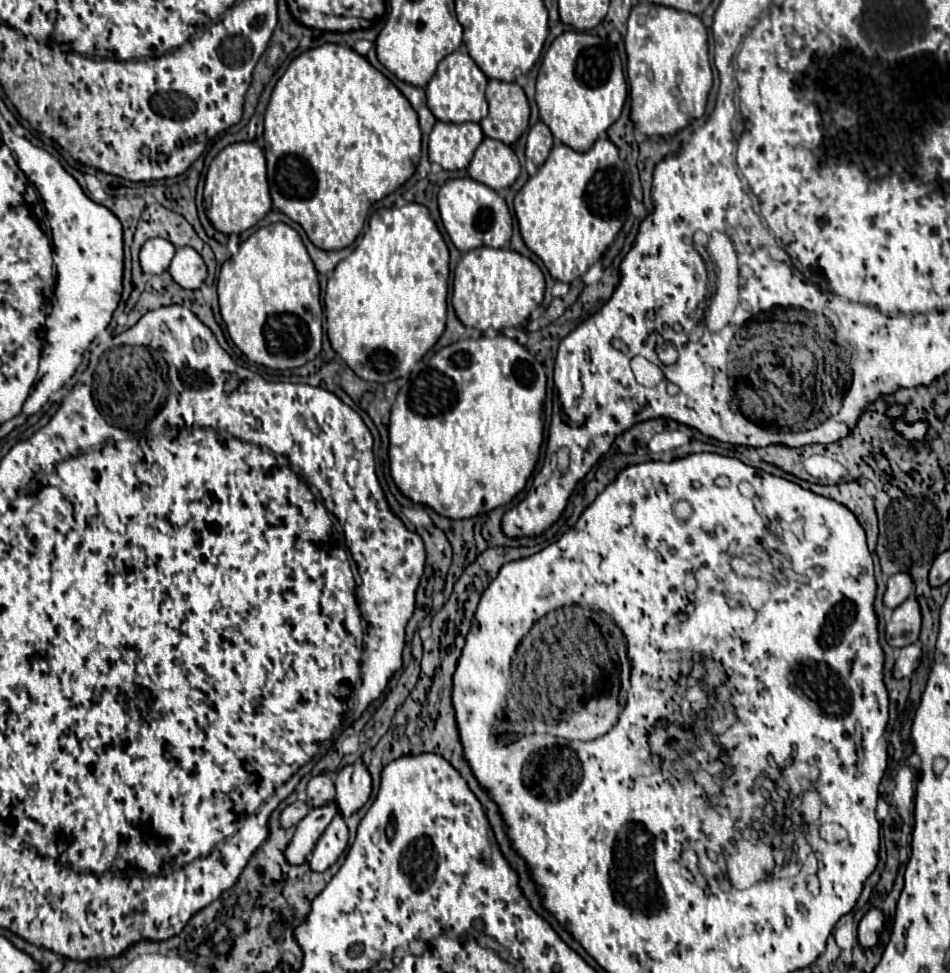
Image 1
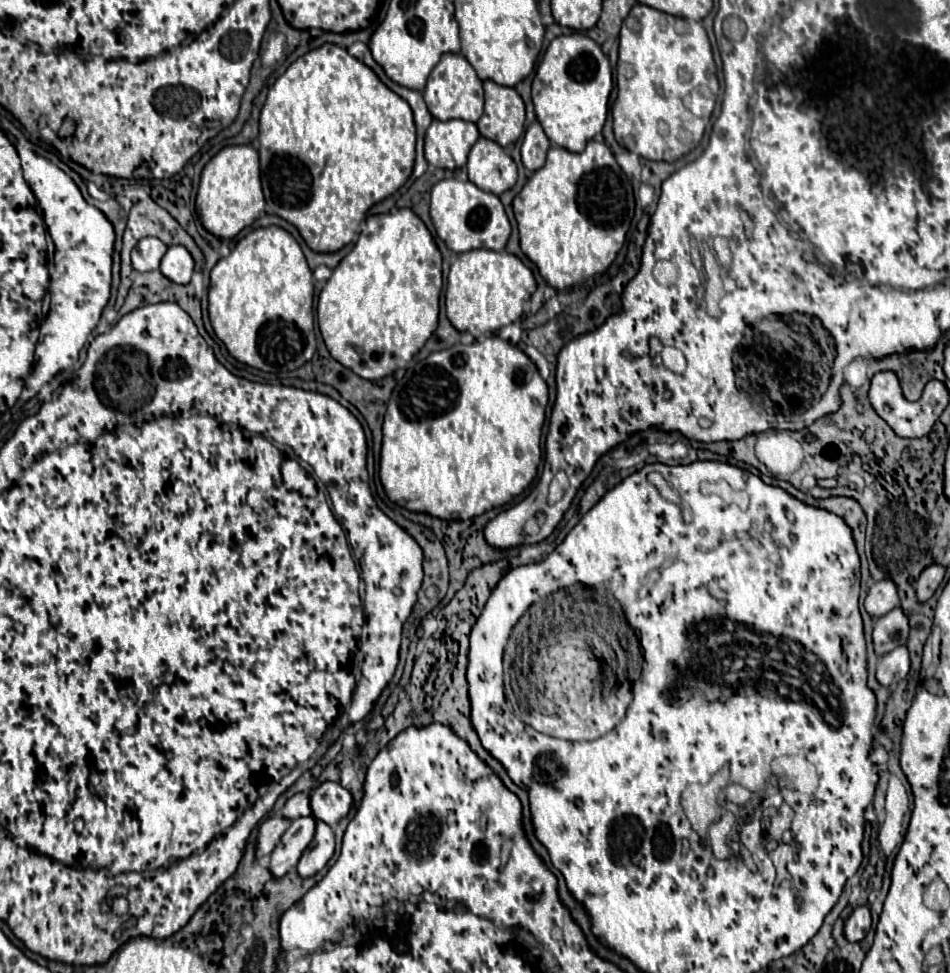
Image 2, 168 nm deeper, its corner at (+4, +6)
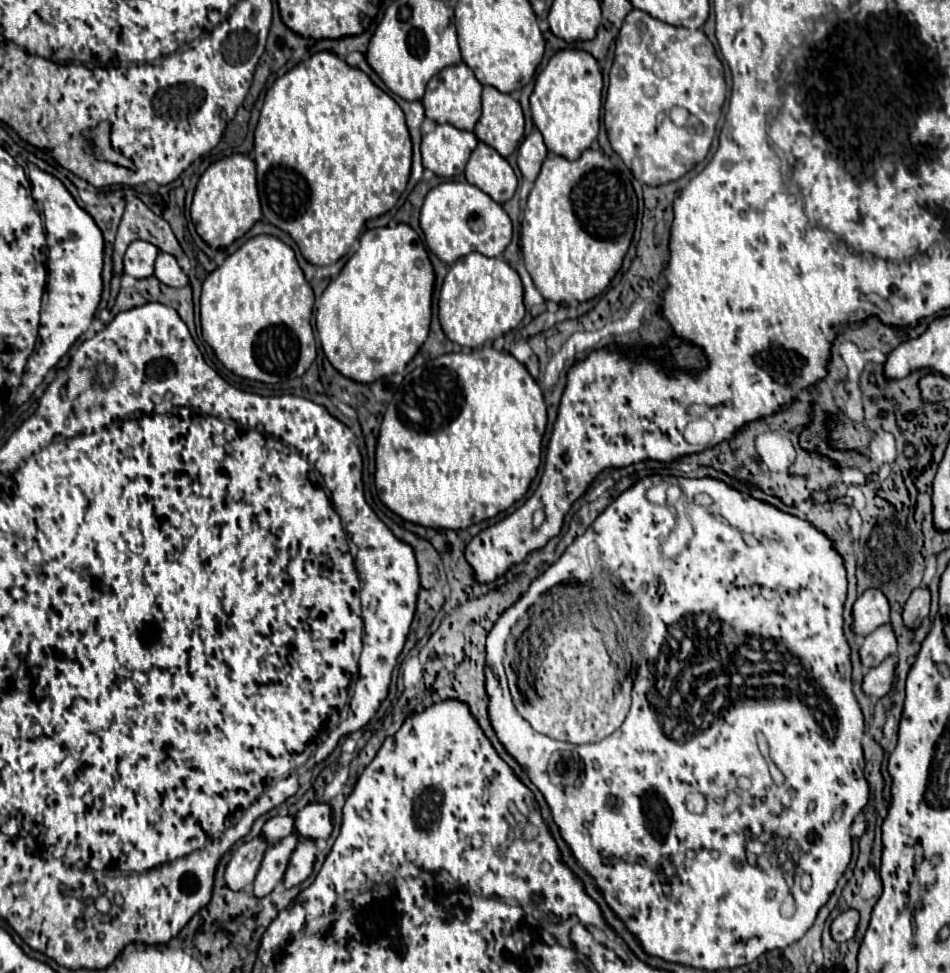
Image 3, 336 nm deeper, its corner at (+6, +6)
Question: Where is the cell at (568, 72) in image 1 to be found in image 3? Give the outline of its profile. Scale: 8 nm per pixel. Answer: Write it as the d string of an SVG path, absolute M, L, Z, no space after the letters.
M564 48L548 60L548 66L536 78L534 92L530 96L532 118L536 128L542 132L548 150L568 160L576 160L580 152L590 148L600 128L602 88L602 72L590 52L578 48Z

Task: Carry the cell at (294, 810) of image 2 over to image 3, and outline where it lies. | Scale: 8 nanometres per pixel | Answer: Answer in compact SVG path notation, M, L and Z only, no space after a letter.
M278 814L278 816L270 818L262 828L262 834L266 836L266 840L270 844L276 844L280 838L284 838L292 832L294 832L294 816L290 816L290 814Z

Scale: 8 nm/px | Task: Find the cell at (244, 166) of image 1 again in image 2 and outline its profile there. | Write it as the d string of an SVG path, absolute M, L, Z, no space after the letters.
M250 144L226 146L204 166L196 194L196 212L202 226L216 238L234 238L264 212L258 152Z

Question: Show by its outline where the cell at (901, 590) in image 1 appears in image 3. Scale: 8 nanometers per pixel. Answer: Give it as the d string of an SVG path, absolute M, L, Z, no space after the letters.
M870 588L858 596L854 604L854 630L858 636L866 636L880 624L890 620L890 604L882 590Z

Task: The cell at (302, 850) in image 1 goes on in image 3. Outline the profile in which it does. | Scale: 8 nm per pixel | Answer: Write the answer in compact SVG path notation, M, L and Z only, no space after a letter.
M294 832L266 850L262 866L260 866L256 880L254 880L254 894L256 896L270 894L272 888L276 886L276 882L280 882L284 878L284 872L288 868L290 856L298 844L298 838L300 838L298 832Z

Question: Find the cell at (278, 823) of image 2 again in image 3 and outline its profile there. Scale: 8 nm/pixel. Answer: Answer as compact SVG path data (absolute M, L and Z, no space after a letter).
M262 834L244 842L242 846L238 846L238 850L232 854L232 860L228 862L226 874L224 874L228 888L242 890L254 882L266 848L268 848L268 840Z

